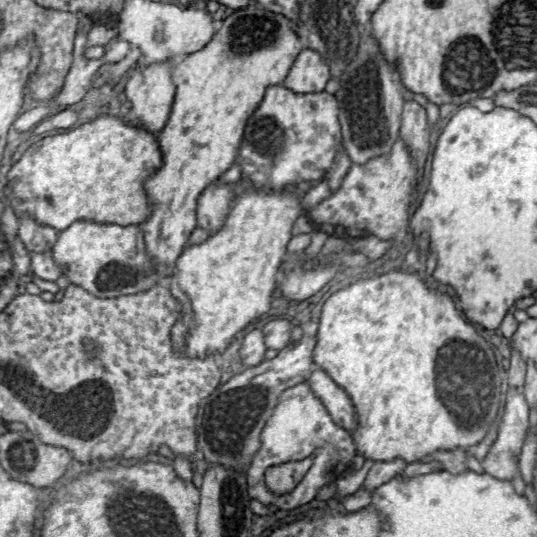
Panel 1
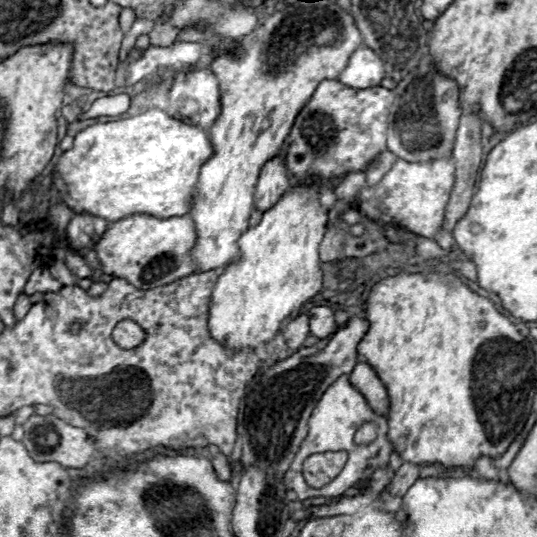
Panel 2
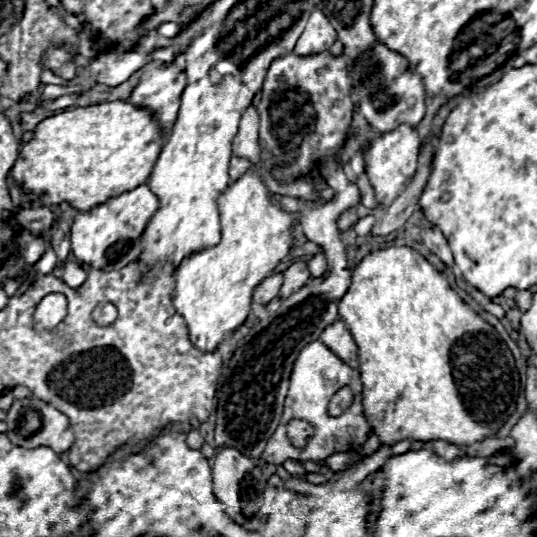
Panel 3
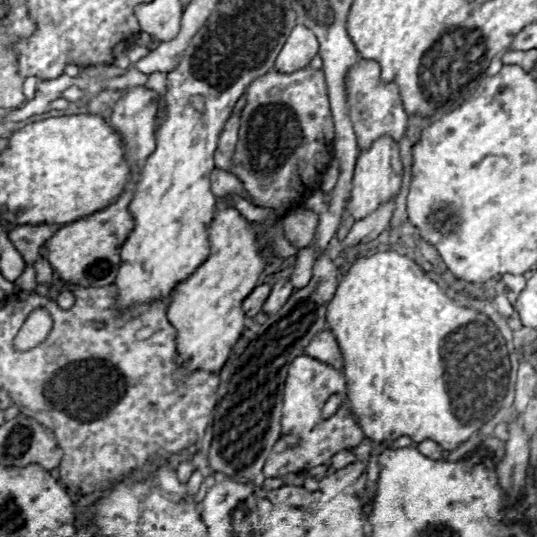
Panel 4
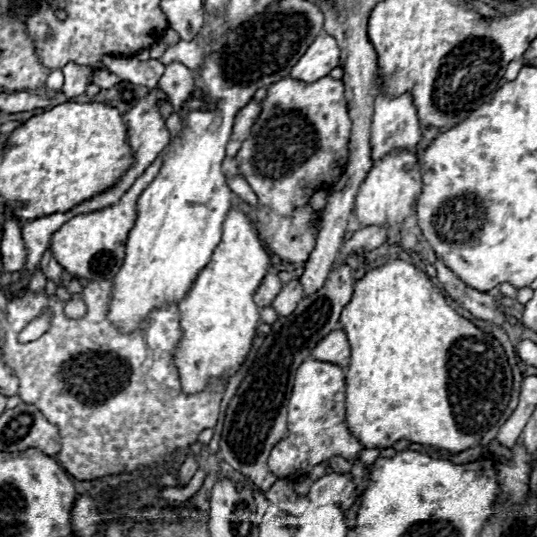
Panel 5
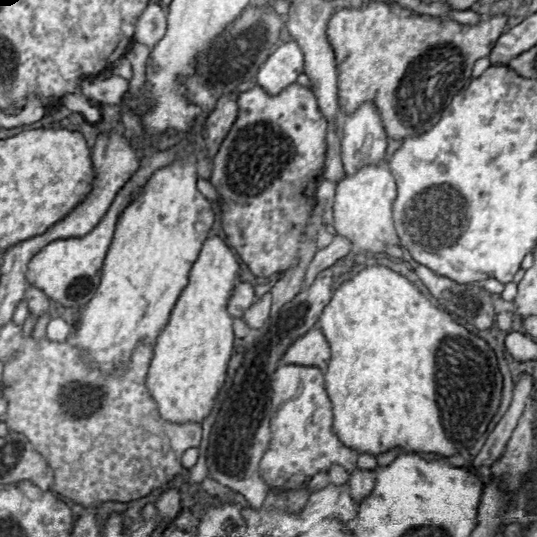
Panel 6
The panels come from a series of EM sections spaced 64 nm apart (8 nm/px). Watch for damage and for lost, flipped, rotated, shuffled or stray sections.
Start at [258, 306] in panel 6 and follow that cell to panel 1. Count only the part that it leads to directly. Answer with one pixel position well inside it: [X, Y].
[278, 333]

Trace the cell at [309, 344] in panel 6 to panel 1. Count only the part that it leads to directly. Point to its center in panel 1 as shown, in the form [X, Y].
[337, 401]

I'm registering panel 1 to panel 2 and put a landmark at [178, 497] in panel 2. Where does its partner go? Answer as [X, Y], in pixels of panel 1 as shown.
[140, 508]

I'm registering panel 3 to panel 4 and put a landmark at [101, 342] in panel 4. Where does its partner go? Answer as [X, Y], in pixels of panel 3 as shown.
[106, 334]

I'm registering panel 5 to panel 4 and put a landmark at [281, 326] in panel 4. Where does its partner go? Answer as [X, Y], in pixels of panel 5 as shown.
[299, 324]

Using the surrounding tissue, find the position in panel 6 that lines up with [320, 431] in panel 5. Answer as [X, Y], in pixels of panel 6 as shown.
[315, 435]

